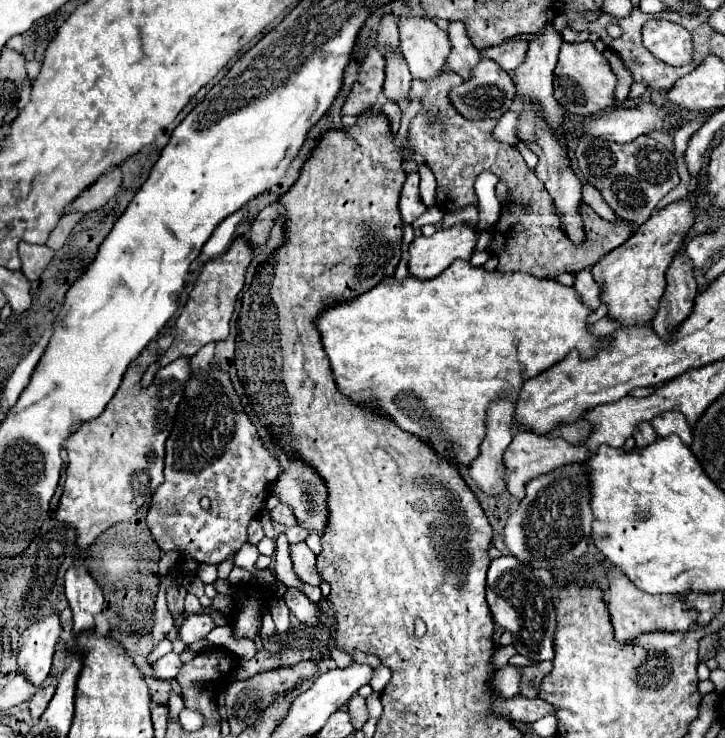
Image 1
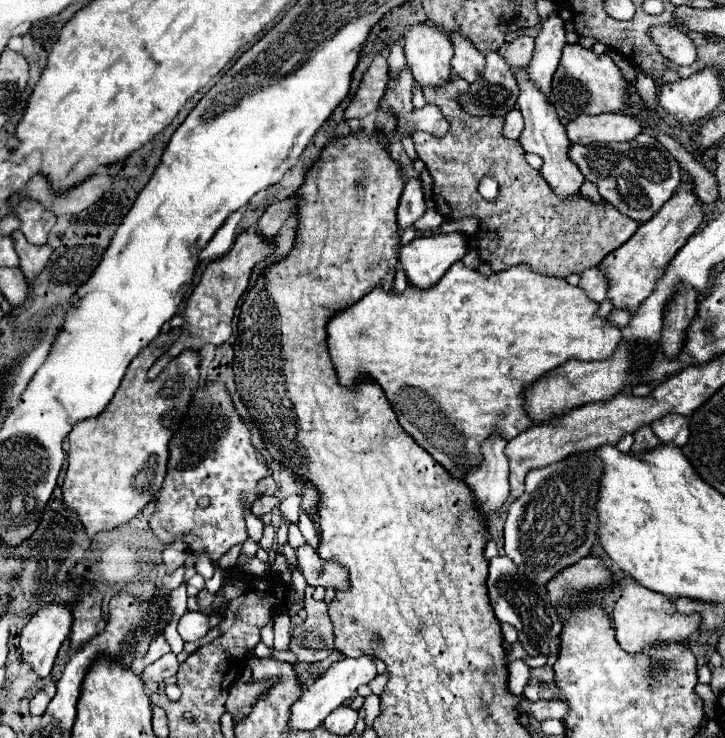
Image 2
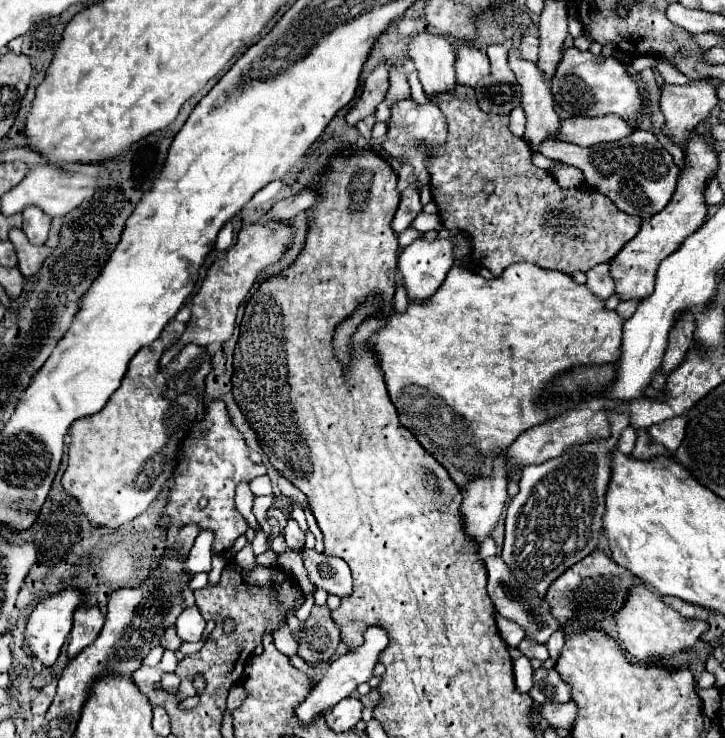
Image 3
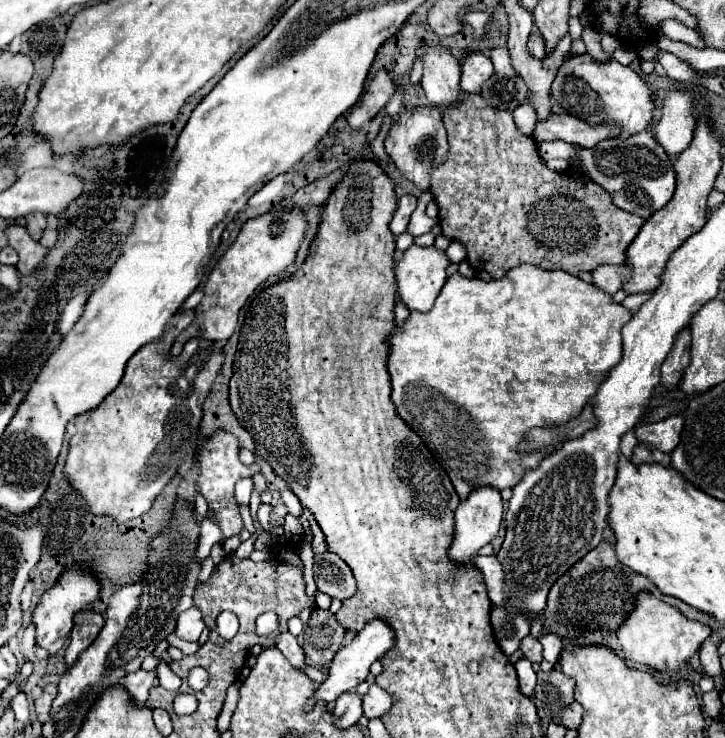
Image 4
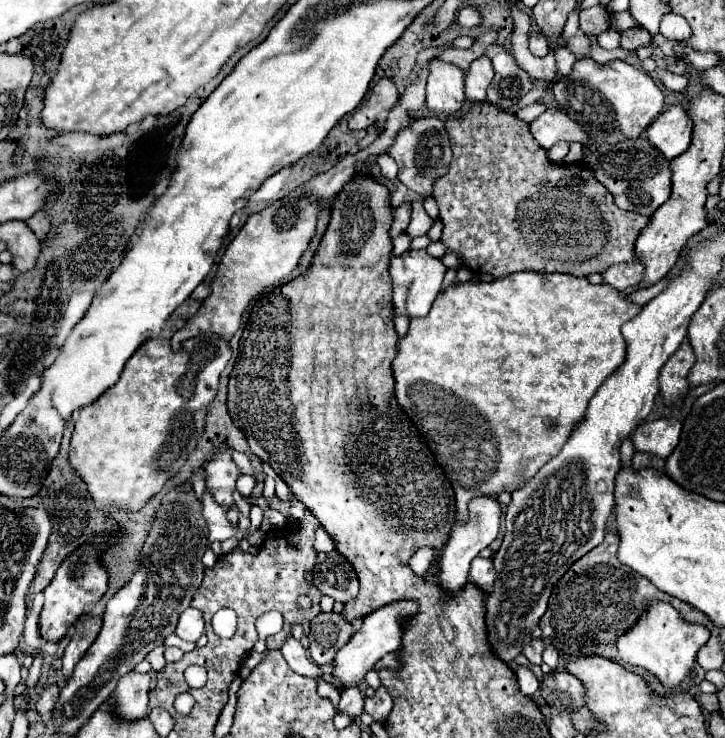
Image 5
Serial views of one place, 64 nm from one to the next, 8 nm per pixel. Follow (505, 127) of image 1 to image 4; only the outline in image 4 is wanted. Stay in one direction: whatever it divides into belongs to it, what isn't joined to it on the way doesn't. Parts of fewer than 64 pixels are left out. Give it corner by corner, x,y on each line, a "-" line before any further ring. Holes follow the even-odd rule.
522,104
518,106
514,112
512,112
514,120
516,120
516,126
520,132
524,134
532,134
534,130
534,124
536,124
536,110
530,106
530,104

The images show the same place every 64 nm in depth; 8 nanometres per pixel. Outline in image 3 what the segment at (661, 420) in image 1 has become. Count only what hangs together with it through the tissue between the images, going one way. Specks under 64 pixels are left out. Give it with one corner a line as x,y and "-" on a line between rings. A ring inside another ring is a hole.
674,416
670,420
650,426
646,432
652,436
652,440
662,444
668,452
676,452
676,448
680,446
680,442
684,438
684,428
686,428
686,418

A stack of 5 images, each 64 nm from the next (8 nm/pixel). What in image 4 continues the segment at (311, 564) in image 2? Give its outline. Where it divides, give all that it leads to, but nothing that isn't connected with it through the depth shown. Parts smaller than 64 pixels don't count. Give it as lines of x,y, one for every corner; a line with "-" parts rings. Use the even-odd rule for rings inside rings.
334,552
314,556
314,578
320,592
346,600
356,594
356,580
350,566

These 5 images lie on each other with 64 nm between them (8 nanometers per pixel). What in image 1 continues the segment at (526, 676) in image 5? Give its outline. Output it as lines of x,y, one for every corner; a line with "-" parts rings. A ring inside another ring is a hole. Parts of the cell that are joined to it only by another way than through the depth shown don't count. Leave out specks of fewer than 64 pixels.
506,664
504,668
500,668
496,672
496,678
492,682
492,686
496,688
500,698
512,698
520,694
520,676
522,676
522,668
514,666
514,664

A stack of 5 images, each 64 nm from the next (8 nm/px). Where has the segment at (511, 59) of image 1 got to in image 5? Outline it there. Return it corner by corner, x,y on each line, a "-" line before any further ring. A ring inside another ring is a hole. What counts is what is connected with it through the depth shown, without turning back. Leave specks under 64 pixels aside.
530,34
530,50
534,56
546,56
550,50
548,38
544,34

